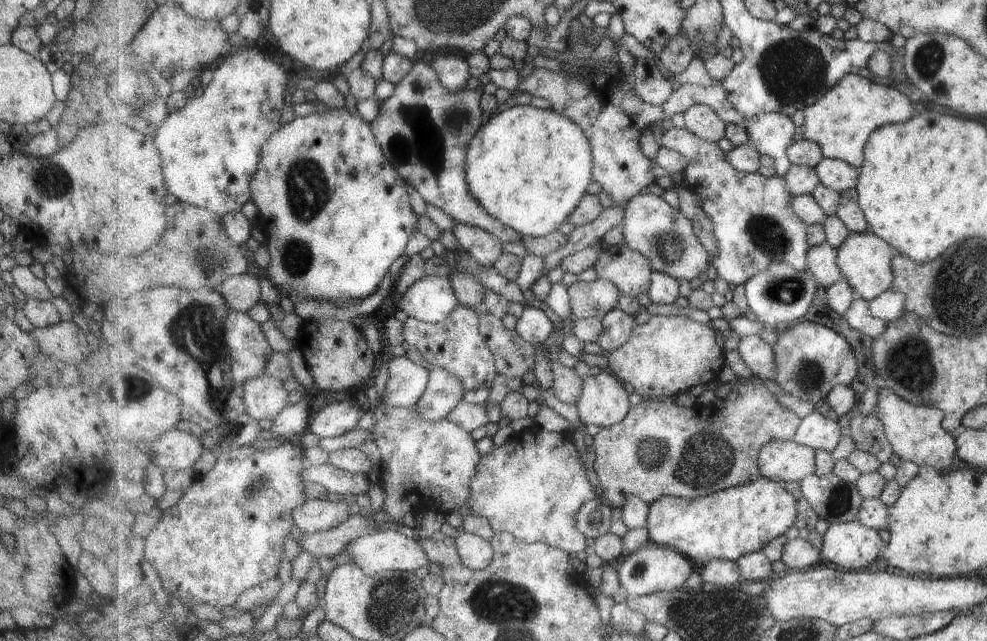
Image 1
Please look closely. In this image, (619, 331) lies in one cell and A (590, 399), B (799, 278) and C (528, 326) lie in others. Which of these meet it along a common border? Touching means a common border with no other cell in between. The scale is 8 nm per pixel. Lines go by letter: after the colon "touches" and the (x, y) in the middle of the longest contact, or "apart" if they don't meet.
A: apart
B: apart
C: apart

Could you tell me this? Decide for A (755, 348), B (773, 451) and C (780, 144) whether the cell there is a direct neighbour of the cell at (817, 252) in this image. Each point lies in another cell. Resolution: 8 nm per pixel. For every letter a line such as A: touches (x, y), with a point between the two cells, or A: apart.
A: apart
B: apart
C: apart

